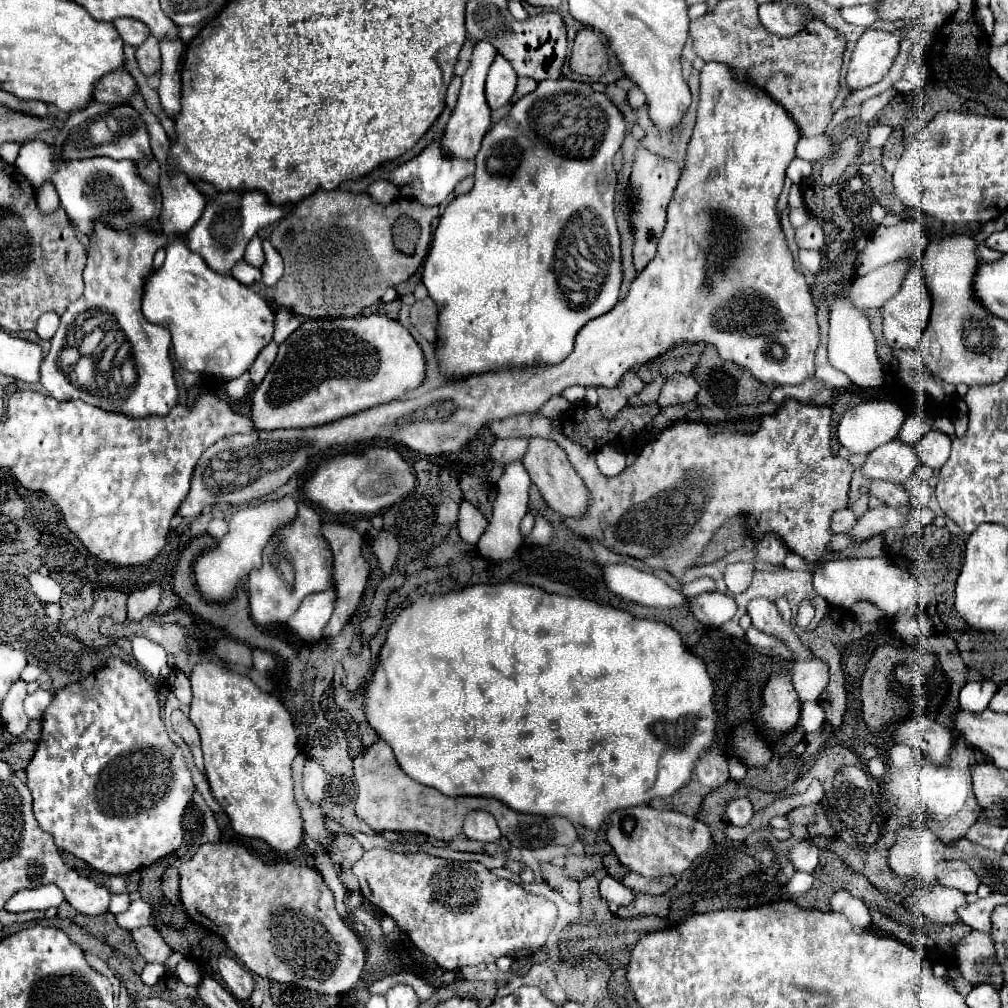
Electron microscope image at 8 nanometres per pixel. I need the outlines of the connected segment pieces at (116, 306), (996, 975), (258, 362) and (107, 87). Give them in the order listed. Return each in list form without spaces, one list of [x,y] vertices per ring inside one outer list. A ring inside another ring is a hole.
[[[95,226],[95,236],[89,244],[87,266],[83,270],[85,292],[73,302],[65,314],[61,316],[61,324],[57,334],[51,338],[51,350],[47,352],[41,364],[41,384],[55,400],[71,400],[71,386],[79,382],[79,400],[103,408],[107,412],[125,414],[129,418],[145,418],[145,416],[167,416],[179,400],[179,390],[173,376],[173,364],[169,358],[171,336],[163,326],[151,324],[145,320],[141,312],[141,294],[143,282],[149,270],[153,268],[153,254],[171,244],[173,240],[187,242],[185,234],[165,234],[151,230],[131,230],[131,232],[115,232],[107,226]],[[89,356],[93,374],[77,374],[81,360]]]
[[[971,932],[965,936],[957,948],[955,948],[959,972],[971,982],[971,984],[985,984],[991,982],[995,990],[1001,990],[1003,986],[1003,970],[995,958],[995,942],[991,942],[989,934],[983,932]]]
[[[269,342],[269,344],[259,352],[259,356],[255,358],[253,366],[249,368],[249,374],[251,374],[251,382],[253,382],[253,384],[259,384],[259,382],[265,378],[265,374],[267,374],[267,370],[271,368],[275,356],[277,356],[277,344],[275,344],[275,342]]]
[[[119,70],[113,74],[107,74],[97,90],[95,90],[95,100],[101,104],[129,104],[133,94],[141,94],[135,78],[127,70]]]

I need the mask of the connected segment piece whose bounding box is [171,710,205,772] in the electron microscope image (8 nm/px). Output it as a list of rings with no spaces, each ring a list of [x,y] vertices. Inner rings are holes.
[[[175,710],[171,714],[171,724],[173,724],[173,730],[191,748],[191,754],[195,758],[195,766],[199,768],[199,772],[203,772],[205,768],[203,768],[203,754],[201,754],[201,744],[199,744],[199,732],[197,732],[197,728],[193,726],[193,722],[181,710]]]

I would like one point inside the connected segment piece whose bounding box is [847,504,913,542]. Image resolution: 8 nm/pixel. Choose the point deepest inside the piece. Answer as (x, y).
(876, 521)

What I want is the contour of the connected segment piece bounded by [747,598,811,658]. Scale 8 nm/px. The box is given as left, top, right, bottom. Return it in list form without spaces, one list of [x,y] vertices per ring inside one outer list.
[[[767,598],[751,600],[747,606],[747,614],[751,616],[753,626],[757,630],[767,632],[767,634],[775,634],[783,642],[787,642],[787,646],[791,648],[795,658],[809,658],[811,656],[811,650],[799,642],[797,634],[791,632],[789,626],[785,626],[785,622],[781,620],[781,616],[777,612],[777,606],[771,600],[767,600]]]

